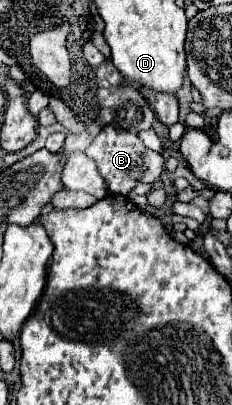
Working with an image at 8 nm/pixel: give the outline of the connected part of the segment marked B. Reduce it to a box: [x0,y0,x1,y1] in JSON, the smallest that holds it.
[85,125,165,195]

